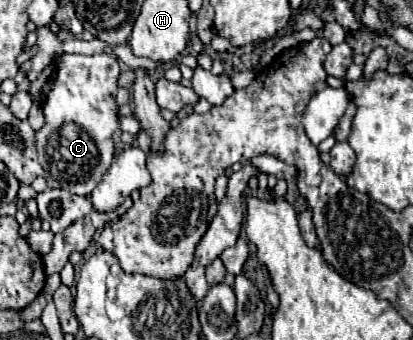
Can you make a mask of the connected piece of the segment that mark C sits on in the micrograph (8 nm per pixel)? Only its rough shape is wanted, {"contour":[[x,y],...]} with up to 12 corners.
{"contour":[[64,54],[42,108],[50,188],[88,196],[114,160],[118,58]]}

